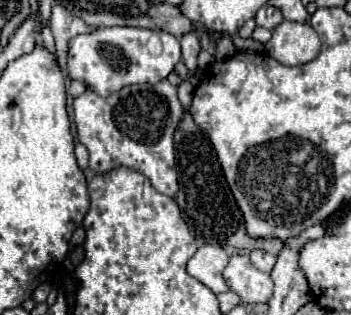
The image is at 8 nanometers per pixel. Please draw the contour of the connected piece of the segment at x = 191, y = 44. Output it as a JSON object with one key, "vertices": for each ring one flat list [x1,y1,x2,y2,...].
{"vertices":[[194,30,188,32,188,34,184,34,180,38,180,44,182,44,182,60,188,66,188,70,194,72,196,66,198,66,198,54,202,52,202,44,200,44,198,34]]}

